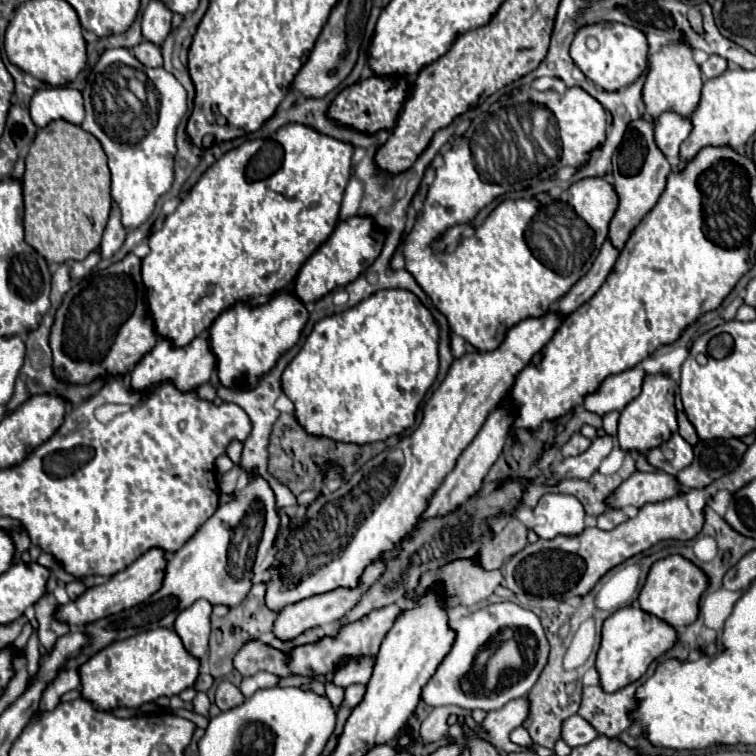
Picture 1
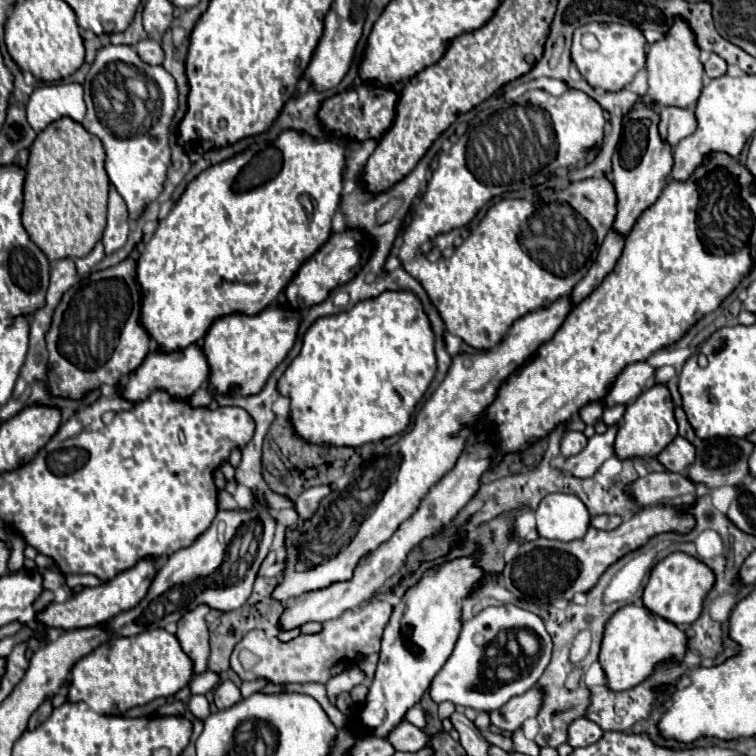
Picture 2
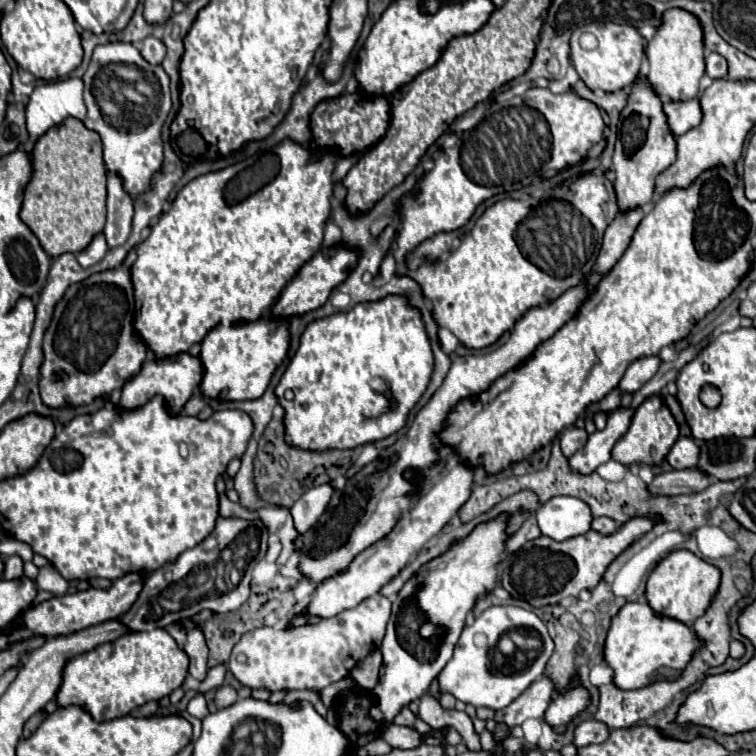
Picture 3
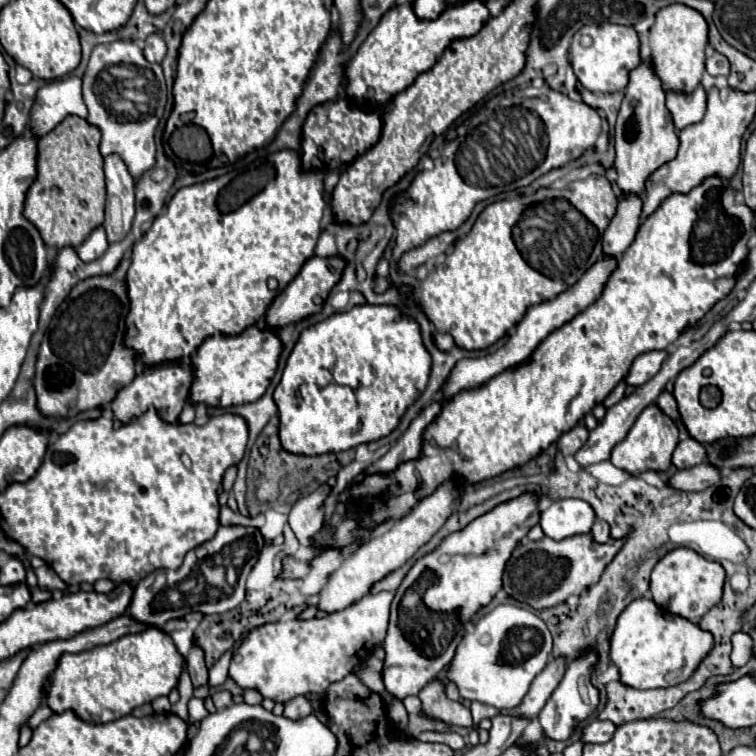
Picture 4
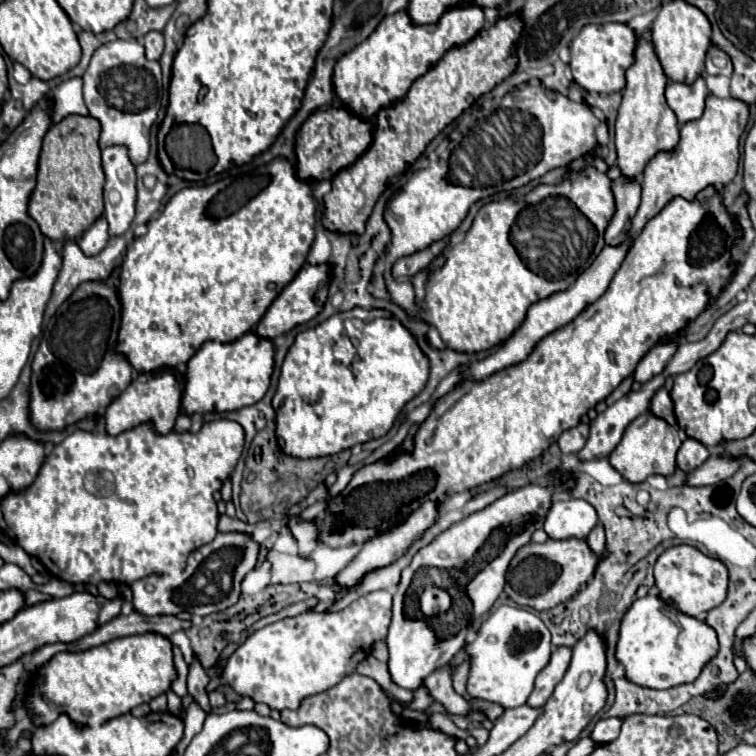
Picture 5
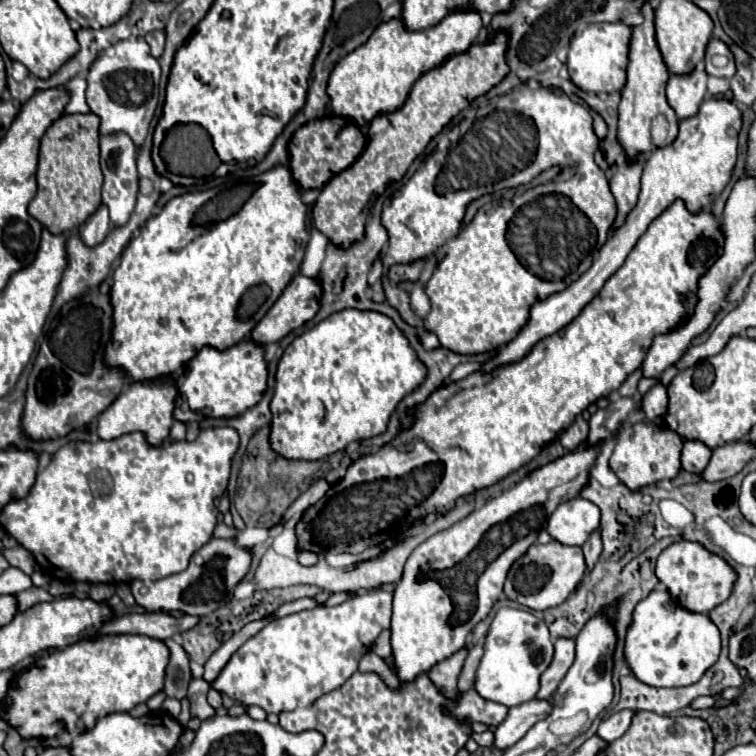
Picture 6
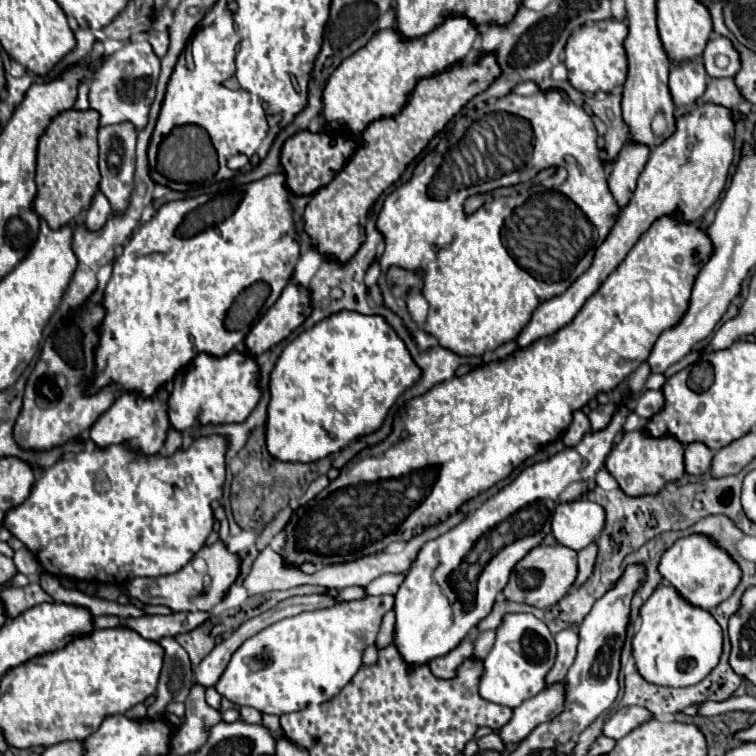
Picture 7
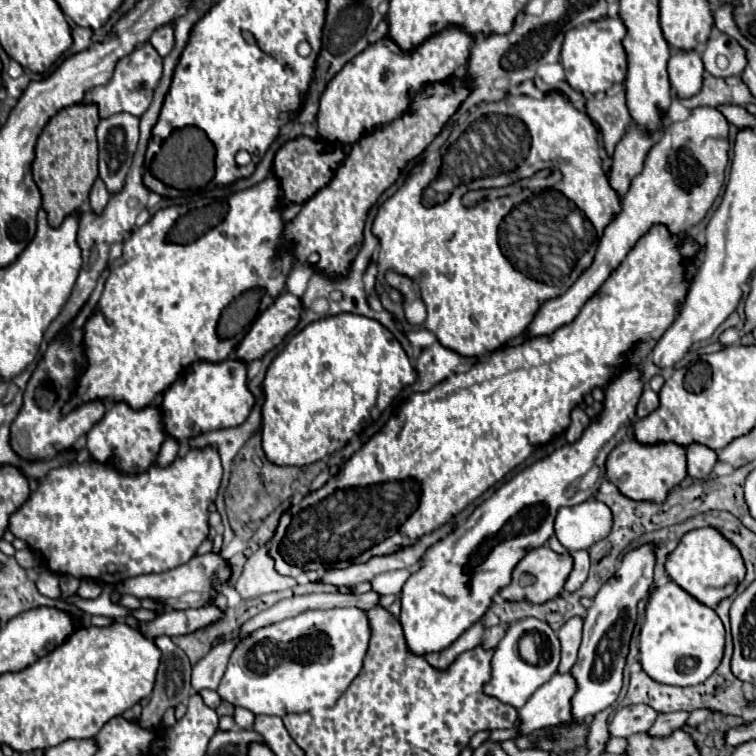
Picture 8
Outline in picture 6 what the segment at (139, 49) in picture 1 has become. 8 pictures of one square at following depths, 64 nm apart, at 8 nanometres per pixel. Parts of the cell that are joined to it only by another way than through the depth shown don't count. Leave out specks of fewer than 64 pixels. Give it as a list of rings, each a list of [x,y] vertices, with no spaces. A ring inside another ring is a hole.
[[[164,30],[148,32],[148,34],[146,34],[146,42],[150,44],[150,54],[152,54],[154,58],[160,58],[162,52],[164,52],[164,42],[166,42],[166,34],[164,34]]]

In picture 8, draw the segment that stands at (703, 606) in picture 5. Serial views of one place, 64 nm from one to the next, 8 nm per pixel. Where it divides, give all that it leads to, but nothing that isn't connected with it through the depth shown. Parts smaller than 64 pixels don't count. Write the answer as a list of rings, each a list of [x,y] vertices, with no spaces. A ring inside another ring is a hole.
[[[706,526],[684,534],[678,548],[668,556],[666,572],[678,586],[682,586],[696,600],[700,600],[710,608],[716,608],[716,604],[734,594],[736,586],[744,580],[746,566],[740,550],[728,538],[724,538],[716,528]]]

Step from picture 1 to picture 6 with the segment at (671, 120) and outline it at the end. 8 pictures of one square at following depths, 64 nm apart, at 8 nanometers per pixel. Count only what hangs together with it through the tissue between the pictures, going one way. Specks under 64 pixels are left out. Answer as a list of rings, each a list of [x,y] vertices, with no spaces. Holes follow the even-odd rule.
[[[696,66],[688,74],[670,74],[666,96],[680,120],[698,112],[698,106],[706,96],[706,78],[708,74],[704,66]]]

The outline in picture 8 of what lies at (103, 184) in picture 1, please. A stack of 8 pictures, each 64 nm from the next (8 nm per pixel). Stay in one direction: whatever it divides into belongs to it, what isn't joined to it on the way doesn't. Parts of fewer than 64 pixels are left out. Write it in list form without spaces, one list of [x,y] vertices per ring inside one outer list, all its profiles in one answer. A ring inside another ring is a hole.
[[[74,104],[60,110],[42,130],[36,142],[36,158],[32,162],[34,182],[42,192],[42,208],[48,212],[50,226],[60,226],[62,220],[76,212],[88,198],[88,192],[98,176],[98,146],[96,126],[100,122],[96,104]]]

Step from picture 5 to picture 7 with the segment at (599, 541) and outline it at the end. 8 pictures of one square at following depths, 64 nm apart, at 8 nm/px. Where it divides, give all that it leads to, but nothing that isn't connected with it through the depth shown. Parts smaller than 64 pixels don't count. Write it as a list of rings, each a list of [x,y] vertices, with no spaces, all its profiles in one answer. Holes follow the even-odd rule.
[[[590,544],[590,546],[586,546],[584,550],[578,552],[578,576],[576,576],[574,584],[572,584],[574,588],[582,586],[588,580],[588,576],[592,574],[594,560],[596,560],[596,544]]]

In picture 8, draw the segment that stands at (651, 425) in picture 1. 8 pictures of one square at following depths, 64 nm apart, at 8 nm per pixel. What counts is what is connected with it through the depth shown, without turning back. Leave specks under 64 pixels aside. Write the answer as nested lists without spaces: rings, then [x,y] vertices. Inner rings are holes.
[[[634,438],[620,442],[608,456],[606,478],[628,498],[636,502],[664,502],[674,486],[686,478],[686,448],[678,444],[644,446]]]

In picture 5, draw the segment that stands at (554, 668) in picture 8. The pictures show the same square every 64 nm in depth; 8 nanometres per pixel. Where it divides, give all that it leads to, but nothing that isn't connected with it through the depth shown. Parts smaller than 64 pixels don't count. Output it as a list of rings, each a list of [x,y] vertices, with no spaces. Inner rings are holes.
[[[500,606],[488,616],[480,632],[472,638],[468,652],[472,656],[468,694],[474,698],[496,702],[504,708],[516,708],[526,704],[538,672],[544,670],[550,662],[550,630],[536,614],[524,608]]]

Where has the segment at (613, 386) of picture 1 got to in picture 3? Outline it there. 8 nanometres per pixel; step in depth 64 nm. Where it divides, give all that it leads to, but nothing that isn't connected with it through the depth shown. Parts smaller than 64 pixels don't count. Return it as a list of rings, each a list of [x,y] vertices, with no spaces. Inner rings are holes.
[[[644,356],[644,358],[638,358],[636,362],[632,362],[626,370],[626,374],[622,376],[620,380],[620,390],[622,392],[636,392],[638,388],[642,388],[658,370],[660,366],[660,358],[658,356]]]

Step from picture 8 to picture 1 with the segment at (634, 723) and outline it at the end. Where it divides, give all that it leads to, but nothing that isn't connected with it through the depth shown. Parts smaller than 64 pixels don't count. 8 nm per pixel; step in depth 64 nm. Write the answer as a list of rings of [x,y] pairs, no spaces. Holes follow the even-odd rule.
[[[570,716],[568,720],[564,720],[562,724],[562,740],[576,748],[576,746],[586,746],[588,742],[592,742],[596,738],[596,730],[592,730],[592,726],[588,726],[588,722],[584,722],[584,718]]]

